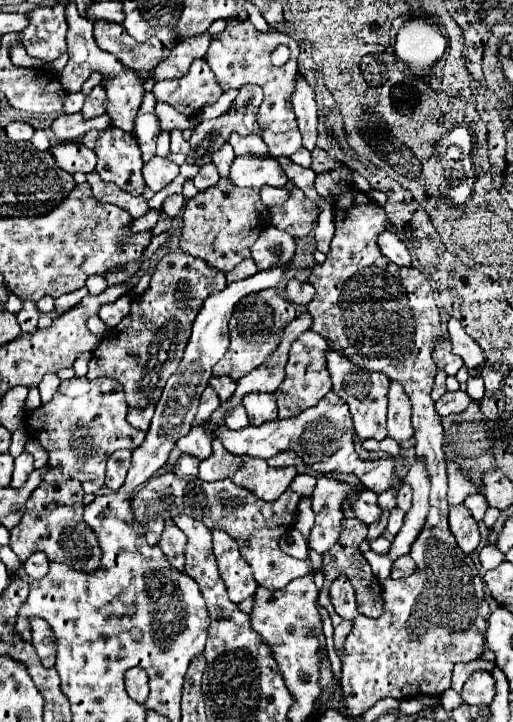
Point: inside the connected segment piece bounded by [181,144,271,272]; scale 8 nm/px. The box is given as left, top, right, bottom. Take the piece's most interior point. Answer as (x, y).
(220, 224)

